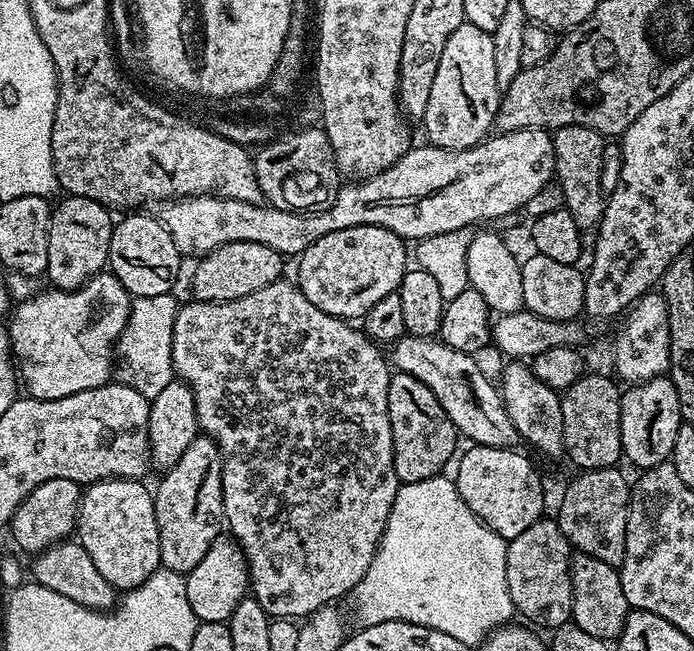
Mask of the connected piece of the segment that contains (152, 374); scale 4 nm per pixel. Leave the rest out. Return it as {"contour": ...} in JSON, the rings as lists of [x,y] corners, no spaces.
{"contour":[[[172,292],[135,297],[126,326],[114,345],[115,355],[120,355],[120,365],[116,368],[115,379],[119,383],[129,384],[134,390],[138,390],[138,394],[142,394],[142,398],[150,402],[158,398],[158,393],[165,386],[170,386],[174,378],[172,335],[178,307],[178,300],[174,297]]]}

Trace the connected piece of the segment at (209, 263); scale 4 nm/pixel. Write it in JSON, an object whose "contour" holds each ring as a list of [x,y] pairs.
{"contour":[[[230,242],[218,246],[218,250],[207,252],[195,261],[196,269],[192,272],[192,292],[196,300],[204,300],[208,304],[221,304],[238,298],[246,298],[246,294],[254,294],[254,290],[262,290],[270,282],[281,279],[285,275],[285,257],[270,246],[262,246],[262,242]]]}

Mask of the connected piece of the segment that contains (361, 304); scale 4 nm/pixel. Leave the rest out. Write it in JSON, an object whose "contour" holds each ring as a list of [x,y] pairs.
{"contour":[[[363,224],[334,230],[334,234],[318,238],[318,242],[300,253],[298,286],[318,310],[326,310],[326,314],[340,320],[356,322],[367,314],[374,302],[399,289],[410,267],[408,256],[410,260],[410,248],[404,237],[388,228]]]}

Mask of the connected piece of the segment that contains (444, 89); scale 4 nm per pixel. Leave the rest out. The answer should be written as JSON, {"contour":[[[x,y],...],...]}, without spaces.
{"contour":[[[467,22],[460,24],[458,30],[454,30],[454,34],[446,38],[442,58],[438,58],[438,71],[434,73],[434,86],[430,86],[430,102],[426,102],[426,114],[422,118],[424,132],[428,135],[427,143],[448,152],[461,152],[479,144],[493,131],[501,95],[498,74],[494,71],[492,34],[486,30],[478,30],[478,26]]]}

